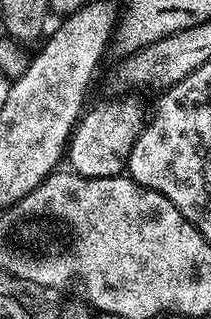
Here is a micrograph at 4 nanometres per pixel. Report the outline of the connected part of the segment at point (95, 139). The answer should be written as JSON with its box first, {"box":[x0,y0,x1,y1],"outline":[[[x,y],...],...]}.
{"box":[68,96,148,178],"outline":[[[126,96],[123,100],[110,100],[107,104],[98,104],[91,110],[90,116],[83,115],[74,125],[68,143],[69,167],[79,176],[104,178],[105,176],[121,176],[127,171],[132,154],[132,146],[136,146],[136,138],[140,138],[142,129],[148,119],[148,112],[134,96]]]}

